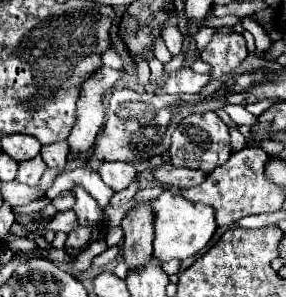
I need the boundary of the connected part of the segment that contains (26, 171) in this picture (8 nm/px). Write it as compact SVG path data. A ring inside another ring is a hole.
M38 155L38 157L34 157L34 159L28 159L28 161L22 161L22 163L20 163L16 181L22 181L22 183L26 183L26 185L30 185L30 187L36 187L36 185L38 185L38 179L42 179L44 171L46 171L46 163L44 163L44 159Z

